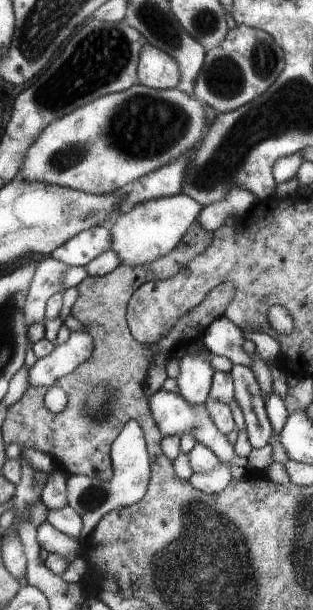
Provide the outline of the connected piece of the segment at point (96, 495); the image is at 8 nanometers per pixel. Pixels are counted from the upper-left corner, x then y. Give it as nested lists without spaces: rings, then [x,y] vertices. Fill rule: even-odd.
[[[134,419],[126,421],[121,431],[113,438],[109,460],[111,461],[111,479],[107,481],[79,474],[70,474],[64,481],[68,506],[82,519],[79,541],[91,535],[99,519],[108,511],[116,507],[127,507],[139,501],[145,493],[150,476],[149,458],[142,429]]]

